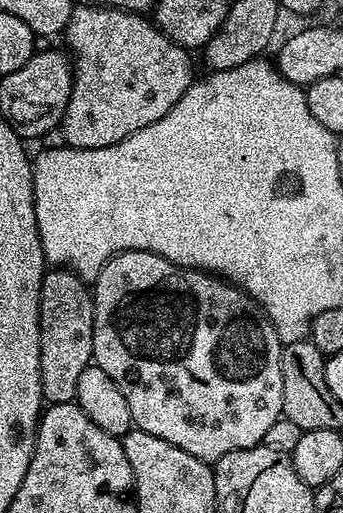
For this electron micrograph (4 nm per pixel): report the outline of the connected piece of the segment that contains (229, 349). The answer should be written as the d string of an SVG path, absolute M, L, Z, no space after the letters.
M121 252L114 256L100 270L98 279L93 281L94 294L94 358L93 363L116 386L120 386L120 394L124 394L124 402L128 402L128 410L132 410L133 427L144 430L148 434L156 434L156 438L164 438L164 442L172 442L172 446L180 446L192 458L203 460L211 466L218 463L224 454L232 454L236 450L257 448L262 440L274 428L274 423L282 416L284 402L284 374L282 373L283 343L278 339L274 323L268 319L265 312L250 295L223 280L213 272L202 272L199 268L182 268L166 260L154 252Z

